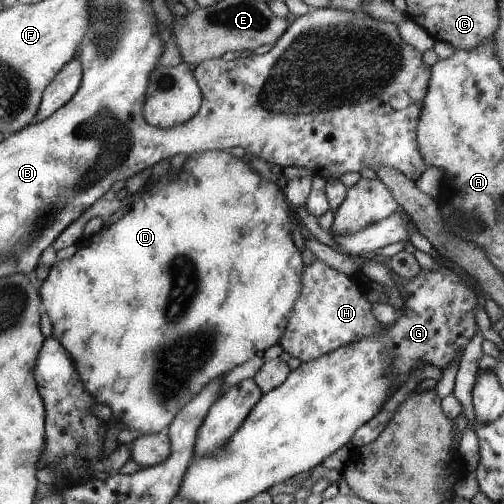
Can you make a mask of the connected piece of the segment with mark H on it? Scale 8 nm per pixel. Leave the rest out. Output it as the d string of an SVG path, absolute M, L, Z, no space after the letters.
M315 260L306 266L300 276L300 293L290 308L278 345L302 363L354 340L378 335L383 326L371 315L371 303L363 298L363 288L352 276L331 269L321 261Z

